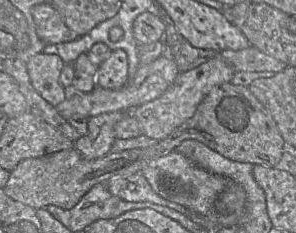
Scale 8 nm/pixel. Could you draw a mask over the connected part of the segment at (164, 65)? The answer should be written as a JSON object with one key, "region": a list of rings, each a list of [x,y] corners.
{"region":[[[164,43],[164,51],[161,56],[149,64],[140,65],[135,75],[123,87],[118,89],[95,87],[95,89],[87,93],[70,93],[62,103],[56,106],[56,109],[66,120],[72,117],[72,115],[81,115],[84,118],[90,118],[108,112],[133,111],[135,108],[162,95],[173,83],[178,74],[179,69],[173,55]]]}

